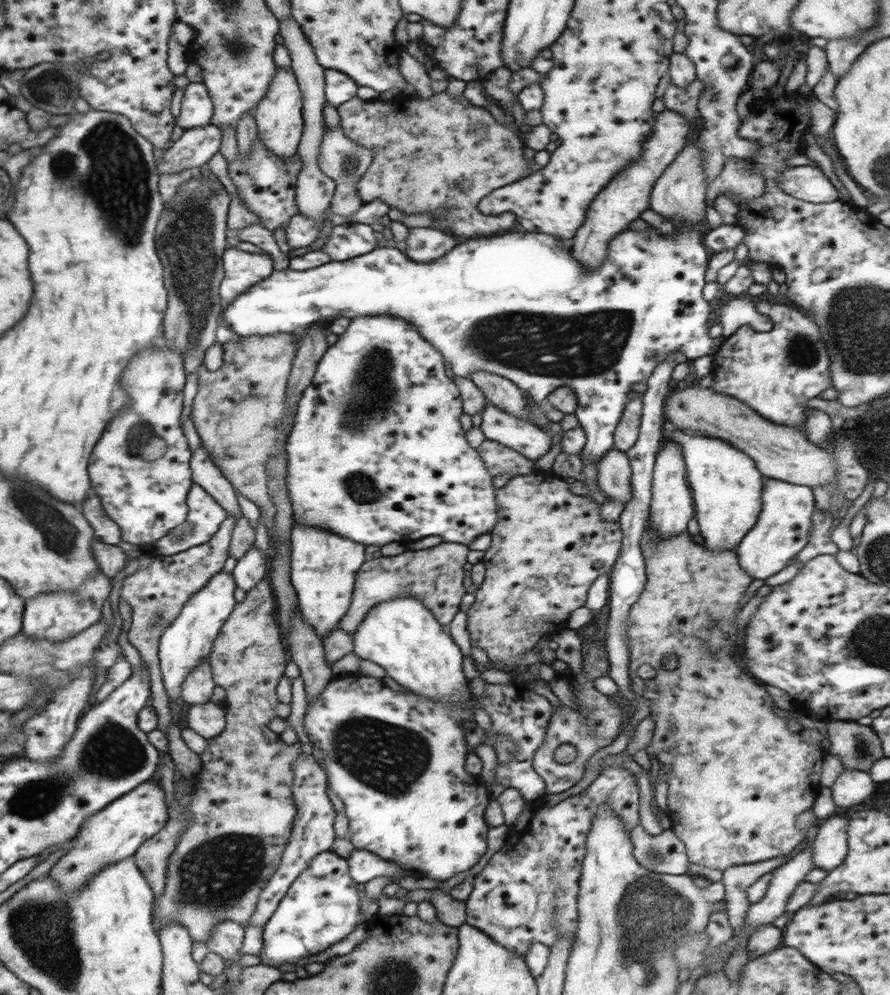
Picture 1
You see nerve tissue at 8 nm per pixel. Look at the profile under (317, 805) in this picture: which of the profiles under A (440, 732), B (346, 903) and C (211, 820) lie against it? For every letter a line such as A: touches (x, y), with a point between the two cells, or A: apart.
A: touches (326, 776)
B: touches (293, 881)
C: touches (288, 838)

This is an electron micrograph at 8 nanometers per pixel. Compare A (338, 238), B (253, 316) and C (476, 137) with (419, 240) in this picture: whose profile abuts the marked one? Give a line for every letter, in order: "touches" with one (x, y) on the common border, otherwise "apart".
A: apart
B: touches (434, 259)
C: touches (446, 231)

